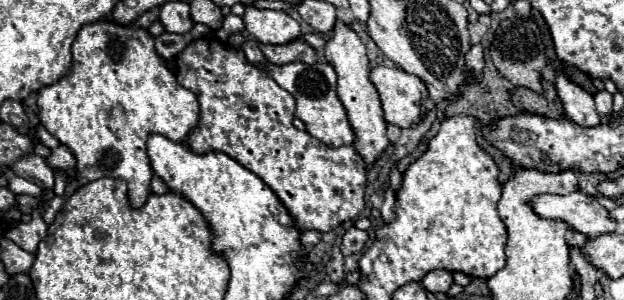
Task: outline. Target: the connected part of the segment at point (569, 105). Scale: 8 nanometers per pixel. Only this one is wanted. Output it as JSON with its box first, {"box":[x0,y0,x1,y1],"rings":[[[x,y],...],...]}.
{"box":[556,74,600,128],"rings":[[[564,74],[556,76],[556,90],[564,104],[564,112],[568,120],[586,128],[600,124],[600,116],[594,108],[594,98],[588,92],[584,92],[580,86],[570,82]]]}

